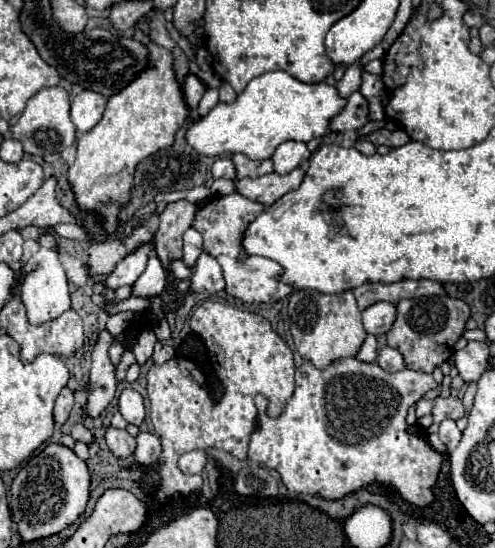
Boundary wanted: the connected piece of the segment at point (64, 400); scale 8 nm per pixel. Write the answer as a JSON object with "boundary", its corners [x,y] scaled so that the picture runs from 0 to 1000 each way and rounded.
{"boundary":[[[129,708],[121,715],[121,723],[113,726],[113,741],[109,741],[109,770],[113,770],[113,777],[125,777],[137,766],[145,737],[149,737],[149,719],[145,719],[141,708]]]}

